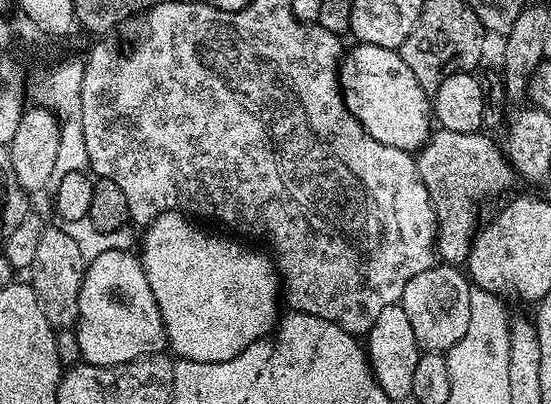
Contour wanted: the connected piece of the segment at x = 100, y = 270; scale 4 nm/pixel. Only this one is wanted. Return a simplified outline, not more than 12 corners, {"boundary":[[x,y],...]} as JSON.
{"boundary":[[135,251],[87,261],[75,333],[83,363],[165,347]]}

